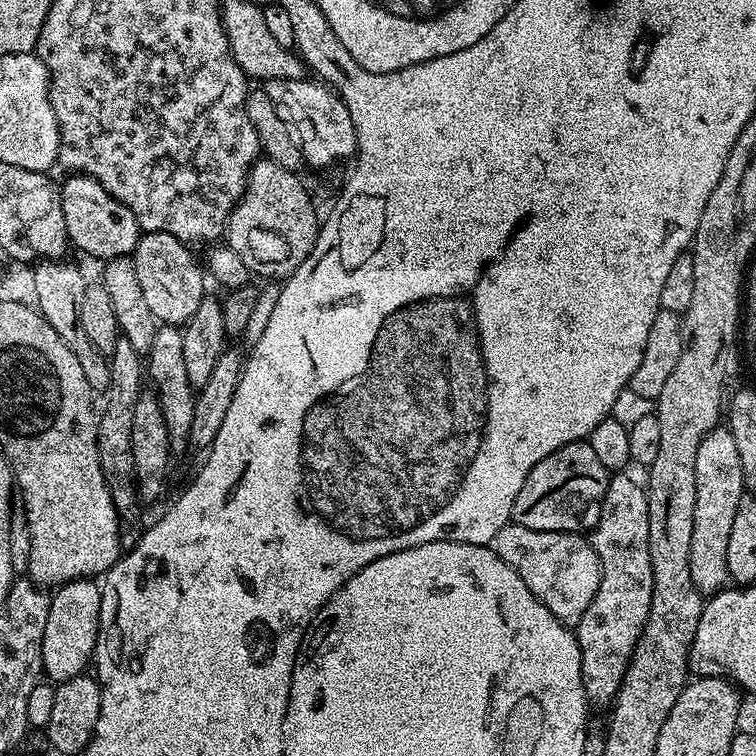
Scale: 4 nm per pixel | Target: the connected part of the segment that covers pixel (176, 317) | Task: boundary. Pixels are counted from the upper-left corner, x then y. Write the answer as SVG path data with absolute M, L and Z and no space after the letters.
M146 232L141 235L140 241L136 243L136 250L131 255L134 266L138 270L138 282L142 282L142 294L150 306L150 314L154 314L154 318L164 326L187 324L190 318L194 318L194 310L198 310L198 306L206 299L205 269L204 272L200 269L199 262L192 257L192 252L188 248L191 247L185 241L174 238L174 234L169 232Z

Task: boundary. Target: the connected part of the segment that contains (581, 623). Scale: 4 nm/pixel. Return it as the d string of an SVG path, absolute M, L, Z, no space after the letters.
M616 474L609 479L608 489L604 495L604 501L600 504L600 517L596 527L591 529L590 539L592 549L600 559L600 581L598 582L598 594L594 594L594 602L586 606L586 614L574 625L576 641L580 647L582 658L582 682L584 692L588 695L593 705L611 705L620 693L620 687L624 682L624 675L628 670L628 664L632 661L634 646L646 626L646 618L650 614L650 602L652 601L652 567L650 566L650 518L648 517L648 493L645 485L640 484L628 474Z

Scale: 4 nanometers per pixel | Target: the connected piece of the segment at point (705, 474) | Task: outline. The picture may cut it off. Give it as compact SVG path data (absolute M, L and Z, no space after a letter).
M717 426L702 438L702 446L698 446L694 534L690 538L690 578L705 598L715 596L729 583L726 546L730 543L730 529L738 502L745 495L742 462L738 458L734 434L726 426Z

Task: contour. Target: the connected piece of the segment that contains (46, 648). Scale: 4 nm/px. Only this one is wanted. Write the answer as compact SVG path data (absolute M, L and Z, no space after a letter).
M95 579L75 580L61 585L51 593L46 614L46 634L42 634L43 675L52 682L81 675L93 663L96 639L100 633L102 588Z

